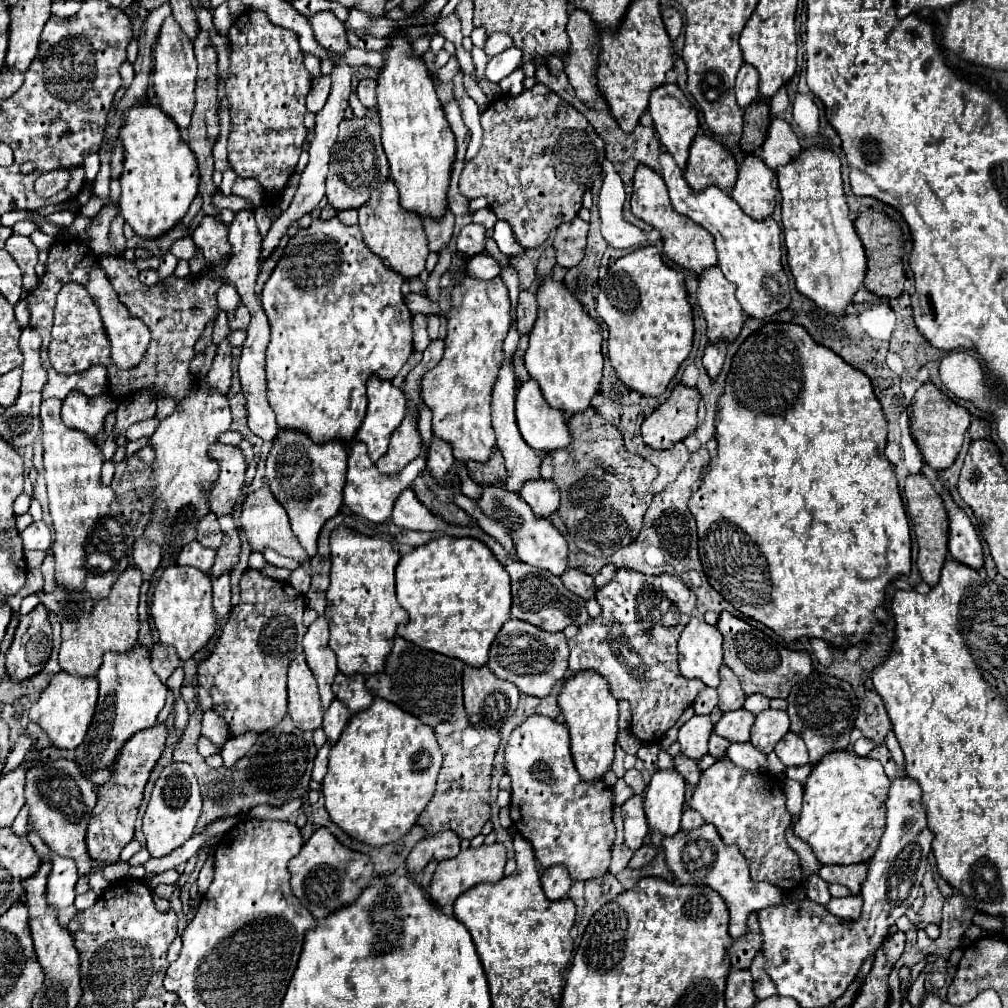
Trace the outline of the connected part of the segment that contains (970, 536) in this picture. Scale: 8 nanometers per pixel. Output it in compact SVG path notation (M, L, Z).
M942 489L942 499L948 509L948 517L950 517L950 545L948 545L950 557L976 571L984 569L982 545L980 545L980 539L978 539L970 519L966 517L966 513L962 509L958 509L958 505L952 501L952 497L946 489Z

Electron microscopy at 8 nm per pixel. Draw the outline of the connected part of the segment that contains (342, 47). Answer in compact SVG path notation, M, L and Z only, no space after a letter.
M318 11L310 15L310 23L314 27L314 37L318 39L318 45L326 47L326 51L344 53L346 49L350 49L344 25L336 15L332 15L332 11Z

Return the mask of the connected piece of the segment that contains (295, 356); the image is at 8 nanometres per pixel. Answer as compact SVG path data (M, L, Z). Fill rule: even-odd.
M332 217L330 221L320 221L314 219L308 229L300 229L294 239L288 241L288 247L284 251L284 257L278 261L274 273L270 275L268 283L264 285L262 291L262 307L268 315L270 321L270 345L266 349L266 377L268 377L268 399L272 409L276 411L276 419L280 429L290 429L290 431L300 431L308 435L314 443L322 445L326 441L342 441L342 443L352 443L358 427L362 425L362 419L366 415L366 381L370 375L382 377L384 381L392 381L396 373L402 369L410 353L414 351L412 345L412 327L410 327L410 311L404 305L404 297L400 293L404 279L396 275L394 271L386 269L382 259L376 257L362 241L362 231L358 225L348 227L338 221L338 217Z

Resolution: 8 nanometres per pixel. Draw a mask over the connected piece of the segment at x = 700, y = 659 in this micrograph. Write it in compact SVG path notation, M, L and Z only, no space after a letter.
M692 617L684 627L680 641L680 673L686 679L700 679L708 687L720 685L720 665L724 663L722 635L706 621Z

